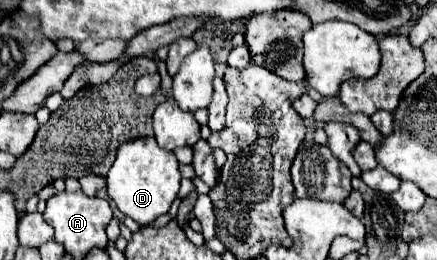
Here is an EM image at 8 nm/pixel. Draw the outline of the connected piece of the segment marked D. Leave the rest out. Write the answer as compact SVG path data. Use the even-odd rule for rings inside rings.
M132 138L128 142L122 142L118 156L106 176L108 182L108 196L114 200L114 204L136 220L140 226L146 226L154 222L158 216L166 214L174 198L180 190L180 170L178 160L172 152L158 146L156 138Z

